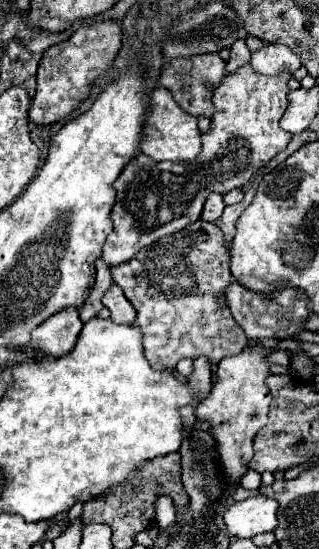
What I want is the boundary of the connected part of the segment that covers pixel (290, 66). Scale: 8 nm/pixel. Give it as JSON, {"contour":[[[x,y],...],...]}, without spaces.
{"contour":[[[262,46],[260,50],[252,52],[252,60],[250,60],[254,72],[264,74],[264,76],[276,76],[282,72],[294,74],[302,62],[300,58],[288,48],[288,46]]]}

